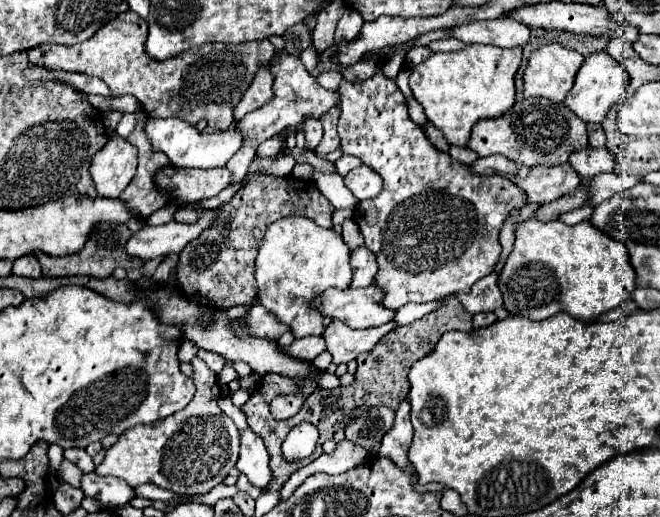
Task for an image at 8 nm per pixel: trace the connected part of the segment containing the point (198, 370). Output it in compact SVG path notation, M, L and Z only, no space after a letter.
M194 358L192 366L192 380L196 384L196 396L192 402L184 410L164 420L126 430L118 442L106 450L102 464L94 472L100 476L118 476L132 488L152 482L182 496L208 494L214 486L224 482L230 468L234 468L238 460L240 432L236 430L234 422L218 408L218 376L200 358Z

